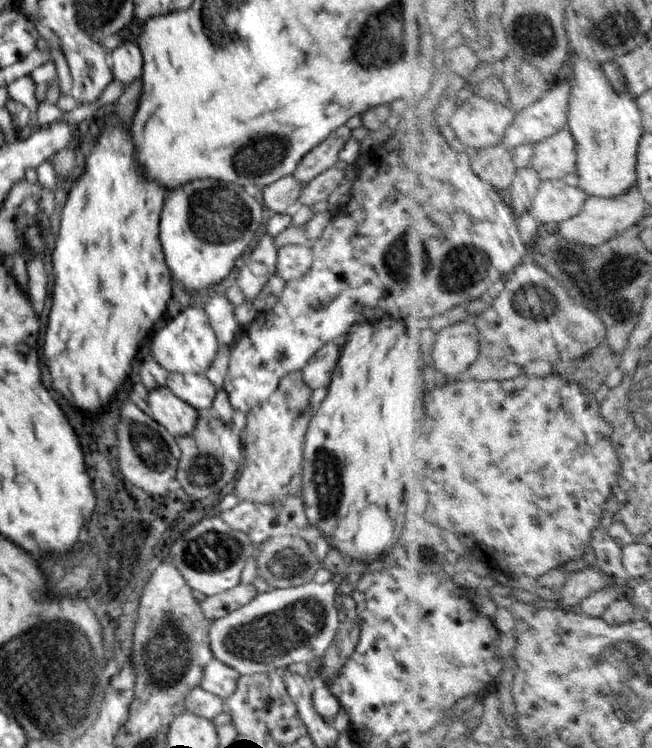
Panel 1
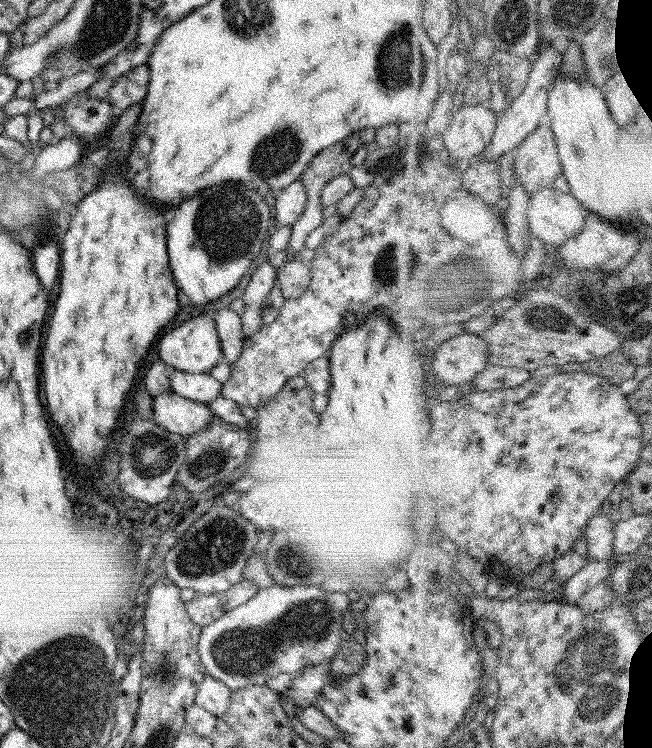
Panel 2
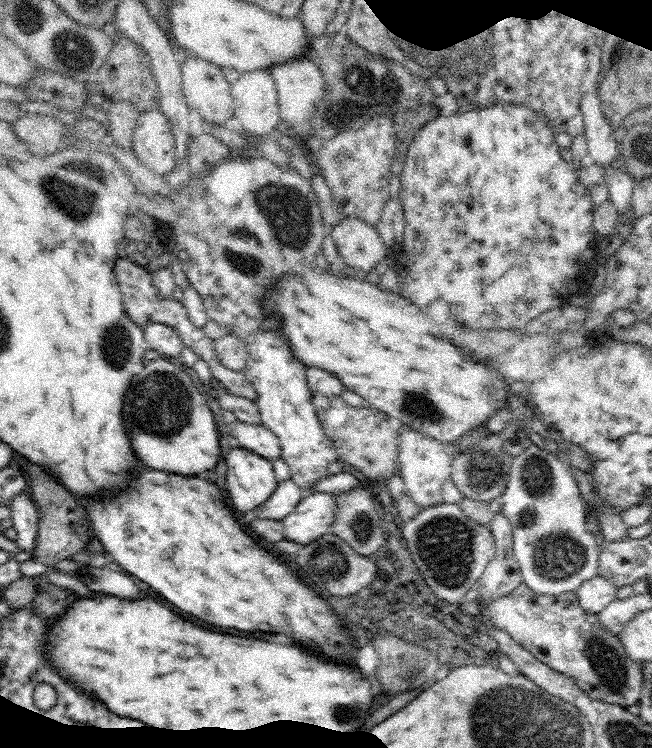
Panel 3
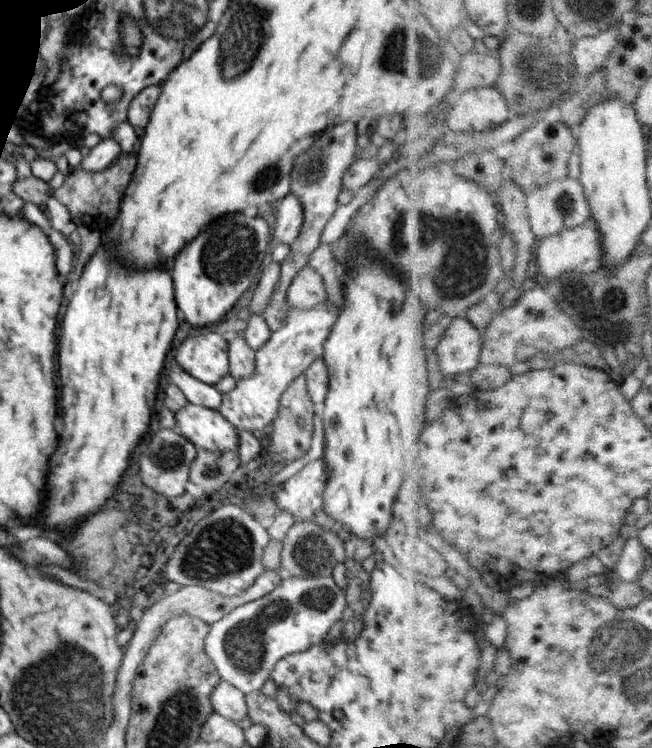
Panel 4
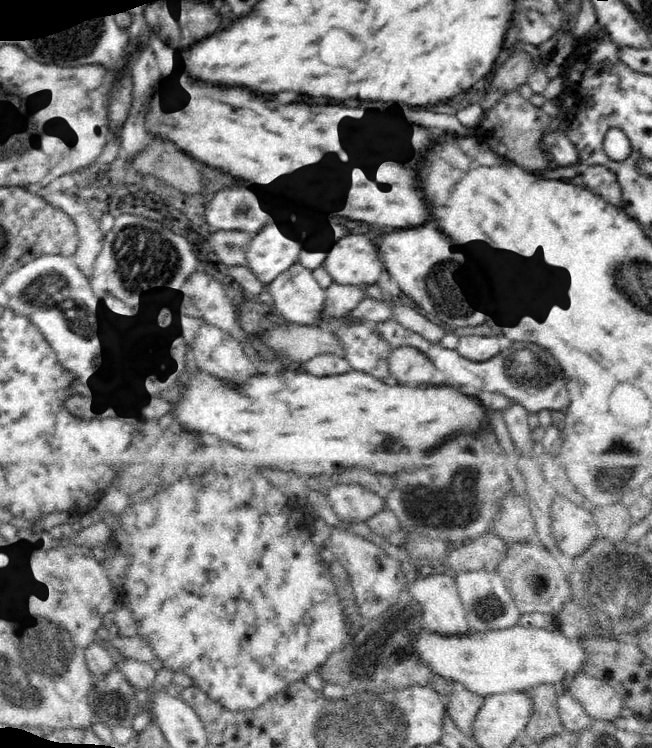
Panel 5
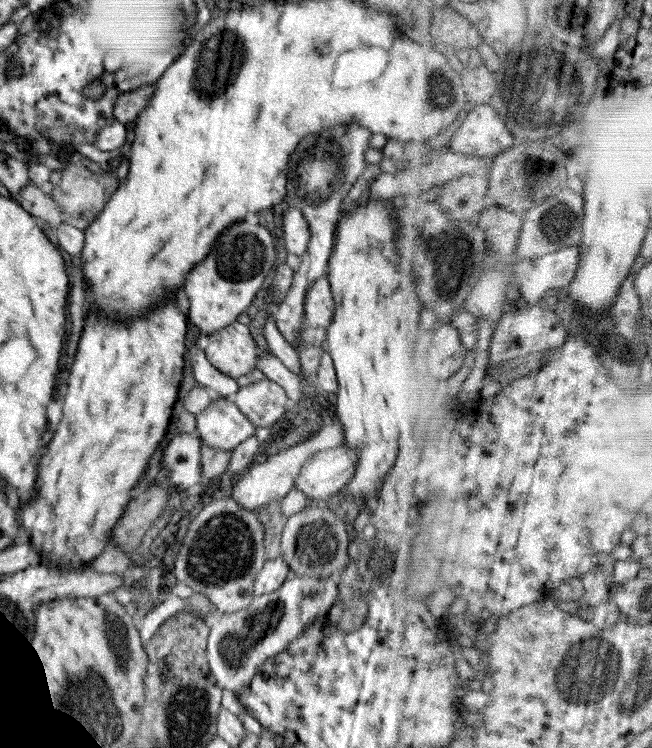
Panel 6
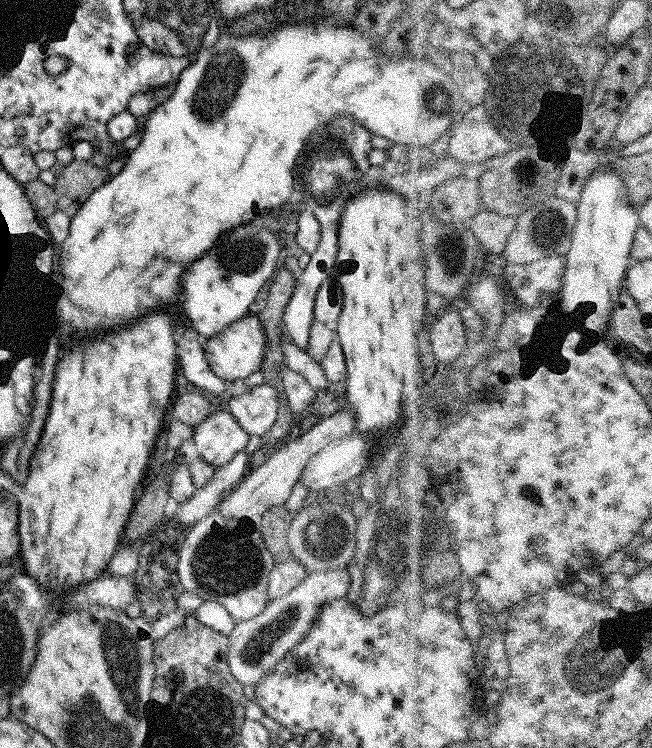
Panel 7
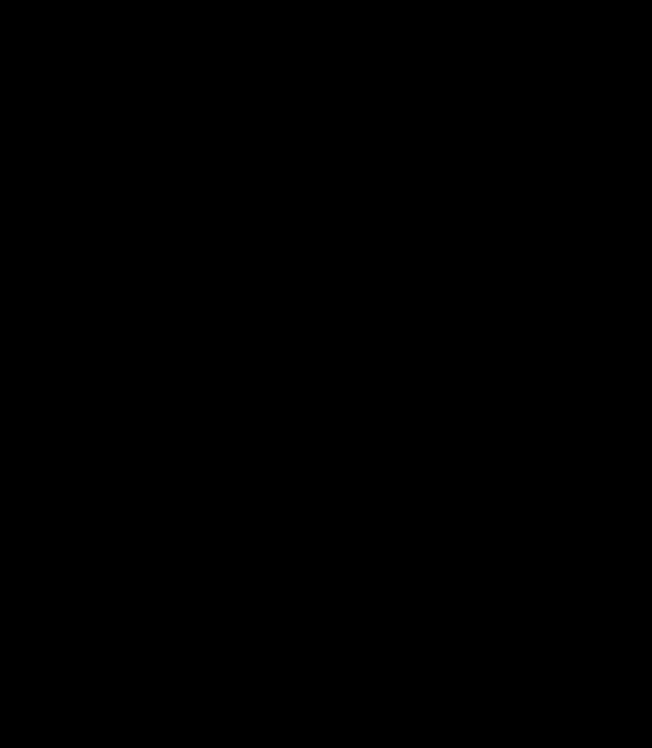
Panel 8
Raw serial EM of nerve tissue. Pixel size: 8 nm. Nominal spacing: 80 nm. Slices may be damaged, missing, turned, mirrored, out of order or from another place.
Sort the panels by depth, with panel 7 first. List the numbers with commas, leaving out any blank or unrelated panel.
7, 6, 5, 4, 3, 2, 1

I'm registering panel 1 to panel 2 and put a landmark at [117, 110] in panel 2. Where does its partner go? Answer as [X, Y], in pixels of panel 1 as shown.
[117, 87]

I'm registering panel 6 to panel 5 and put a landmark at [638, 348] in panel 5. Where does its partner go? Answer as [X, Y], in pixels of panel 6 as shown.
[290, 57]

